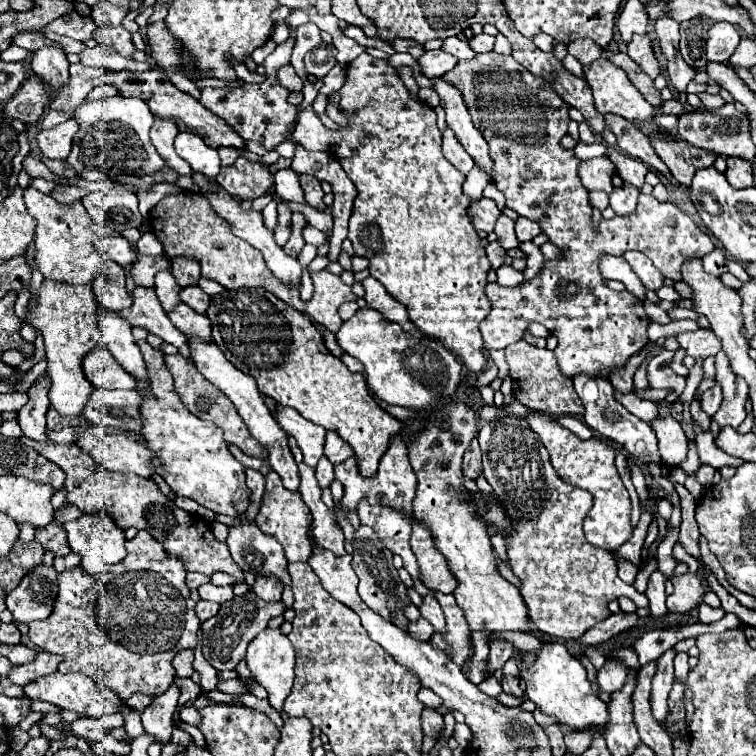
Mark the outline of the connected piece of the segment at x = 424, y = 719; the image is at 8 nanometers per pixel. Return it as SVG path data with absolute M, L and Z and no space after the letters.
M425 708L423 714L421 714L421 724L423 724L423 734L437 740L445 728L443 724L443 714L439 714L437 710L431 710L431 708Z

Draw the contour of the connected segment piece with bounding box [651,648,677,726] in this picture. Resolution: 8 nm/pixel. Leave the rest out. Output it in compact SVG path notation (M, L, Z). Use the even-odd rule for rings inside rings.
M667 650L659 660L657 660L657 672L653 676L651 682L651 710L653 710L653 718L663 726L665 718L669 714L669 706L667 706L667 696L669 690L673 686L673 658L675 658L675 650Z

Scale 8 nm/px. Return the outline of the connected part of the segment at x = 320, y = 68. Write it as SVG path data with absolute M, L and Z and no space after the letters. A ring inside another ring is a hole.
M319 44L319 48L311 50L305 58L307 74L315 78L323 78L337 64L335 56L337 56L337 48L333 44Z

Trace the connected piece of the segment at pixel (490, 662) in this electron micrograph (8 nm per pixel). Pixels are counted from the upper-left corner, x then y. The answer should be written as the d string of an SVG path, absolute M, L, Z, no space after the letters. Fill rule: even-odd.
M491 640L489 642L489 658L487 658L487 676L491 676L495 670L503 668L503 664L511 658L513 644L503 640Z

